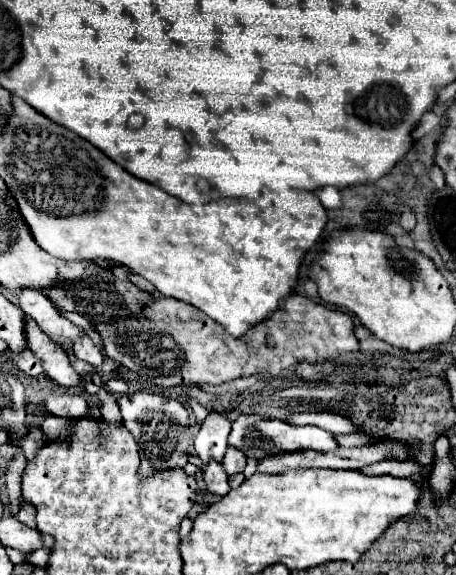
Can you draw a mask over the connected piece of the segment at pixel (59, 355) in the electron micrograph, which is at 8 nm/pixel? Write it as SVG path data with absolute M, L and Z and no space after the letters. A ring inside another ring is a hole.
M27 317L25 323L27 323L25 331L29 333L29 349L41 359L43 371L47 373L47 377L51 377L55 383L59 383L63 387L81 387L83 381L71 367L67 353L57 343L53 343L37 327L37 323L33 319L29 321L29 317Z

